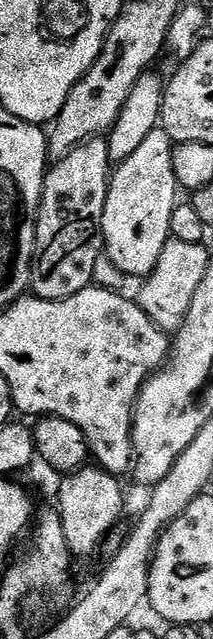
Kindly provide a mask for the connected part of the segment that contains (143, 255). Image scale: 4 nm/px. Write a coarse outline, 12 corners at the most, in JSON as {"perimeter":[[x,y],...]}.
{"perimeter":[[160,126],[108,185],[105,254],[145,278],[171,238],[179,187]]}

